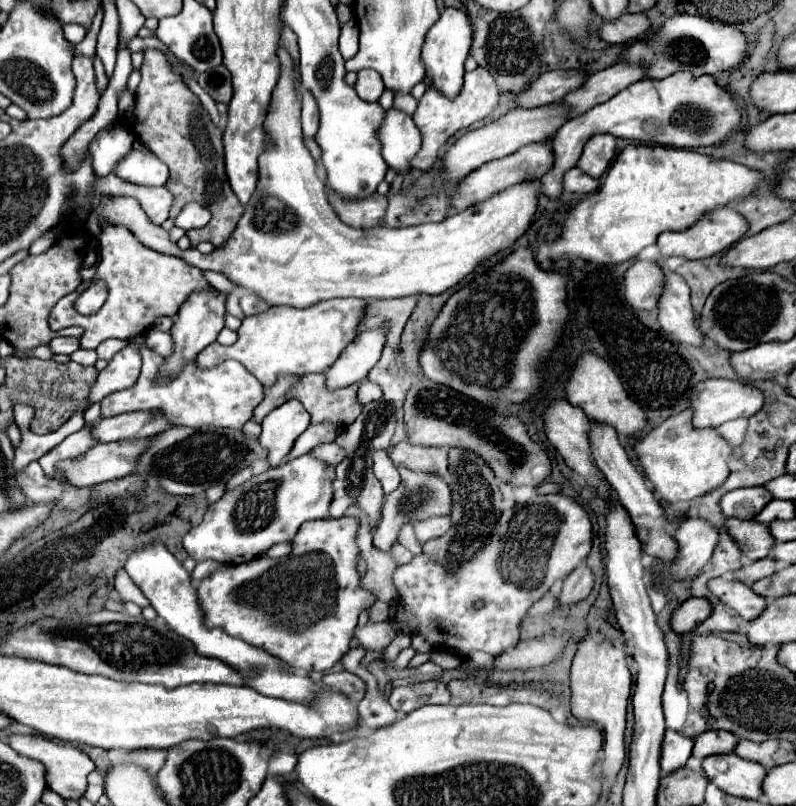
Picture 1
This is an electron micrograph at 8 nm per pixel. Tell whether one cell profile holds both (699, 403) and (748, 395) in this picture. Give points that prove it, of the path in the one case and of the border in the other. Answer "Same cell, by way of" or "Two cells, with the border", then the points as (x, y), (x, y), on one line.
Same cell, by way of (723, 398)

